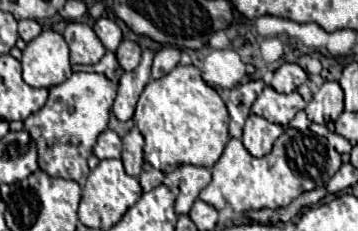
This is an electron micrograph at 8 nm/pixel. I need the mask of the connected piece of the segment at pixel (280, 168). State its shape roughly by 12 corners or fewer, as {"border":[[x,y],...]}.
{"border":[[287,127],[253,157],[231,139],[199,199],[237,213],[323,187],[341,155]]}

